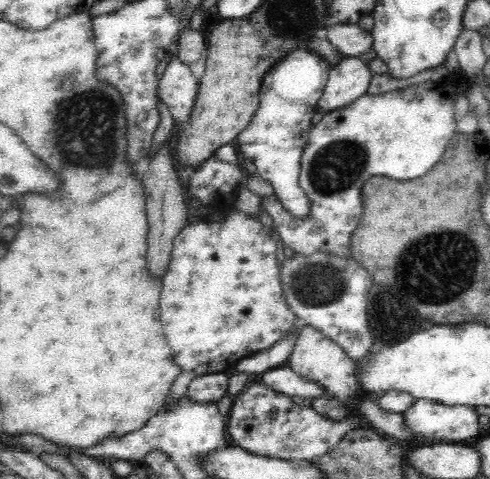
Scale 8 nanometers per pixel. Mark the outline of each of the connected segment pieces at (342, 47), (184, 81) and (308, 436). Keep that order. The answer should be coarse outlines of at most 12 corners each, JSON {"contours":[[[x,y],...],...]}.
{"contours":[[[357,23],[328,26],[326,38],[344,57],[373,48]],[[176,55],[157,90],[173,124],[190,120],[198,80]],[[244,387],[226,437],[252,456],[322,456],[356,418],[332,422],[269,389]]]}

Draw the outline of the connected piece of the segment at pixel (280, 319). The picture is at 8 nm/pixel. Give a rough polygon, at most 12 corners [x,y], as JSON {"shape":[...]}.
{"shape":[[234,212],[186,225],[162,277],[181,370],[224,373],[298,327],[277,238]]}

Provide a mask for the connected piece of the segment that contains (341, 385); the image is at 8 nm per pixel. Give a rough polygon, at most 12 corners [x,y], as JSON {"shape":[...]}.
{"shape":[[301,326],[287,365],[350,408],[362,393],[355,361]]}

